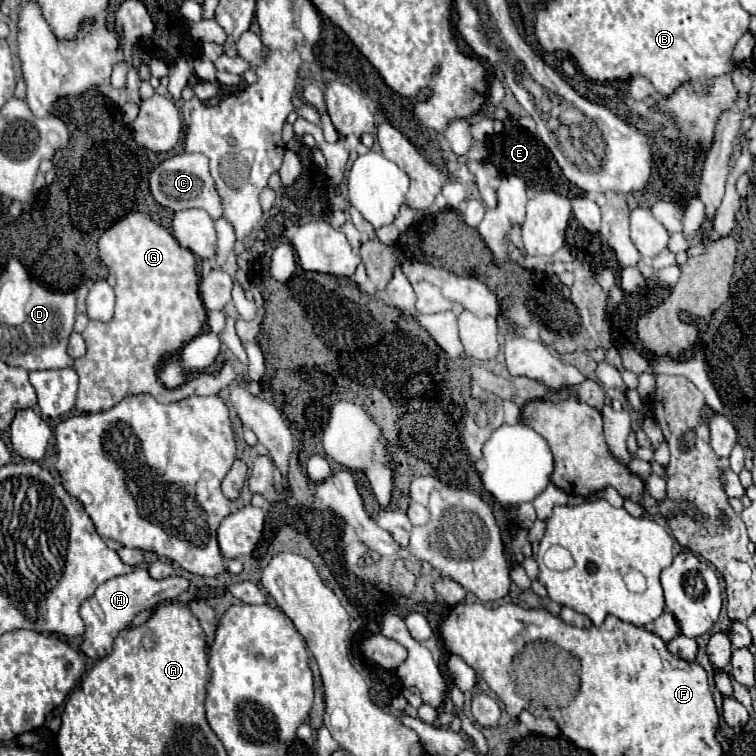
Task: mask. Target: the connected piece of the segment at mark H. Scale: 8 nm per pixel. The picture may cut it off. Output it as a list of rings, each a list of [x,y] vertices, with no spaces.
[[[136,568],[132,574],[126,574],[126,576],[110,578],[102,586],[98,586],[94,596],[92,596],[92,600],[96,600],[98,608],[92,608],[94,604],[90,600],[86,600],[82,604],[82,608],[80,608],[80,616],[82,616],[84,624],[86,624],[82,652],[86,656],[90,656],[90,658],[96,658],[96,660],[108,656],[112,652],[112,644],[114,644],[116,636],[122,630],[132,628],[132,620],[134,620],[134,616],[138,612],[154,606],[158,600],[174,600],[186,588],[188,588],[186,578],[170,576],[170,578],[164,578],[164,580],[152,580],[144,568]]]

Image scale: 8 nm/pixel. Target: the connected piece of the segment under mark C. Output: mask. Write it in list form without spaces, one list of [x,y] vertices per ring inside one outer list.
[[[182,152],[182,154],[174,154],[174,156],[166,158],[164,162],[160,162],[160,166],[154,168],[150,174],[150,192],[160,206],[164,206],[172,212],[188,210],[188,208],[202,208],[214,220],[218,220],[222,216],[220,196],[216,192],[214,180],[208,170],[208,158],[204,154]]]

